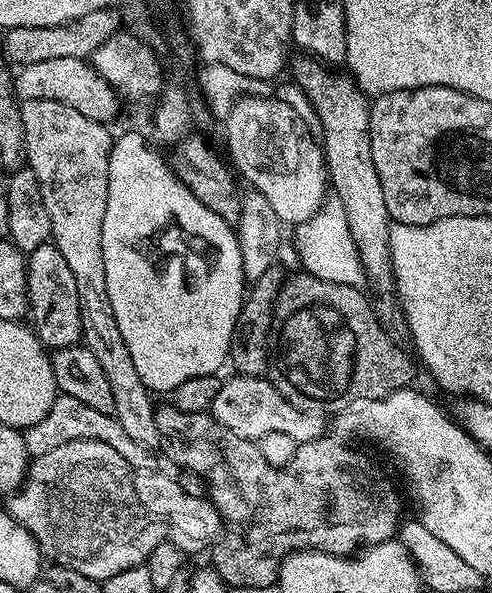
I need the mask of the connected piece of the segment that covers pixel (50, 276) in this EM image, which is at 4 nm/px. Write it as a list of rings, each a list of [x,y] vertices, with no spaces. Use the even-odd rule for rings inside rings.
[[[51,242],[41,244],[41,248],[30,251],[27,260],[27,304],[30,321],[35,321],[33,333],[48,351],[80,345],[83,337],[81,324],[81,304],[77,296],[77,280],[61,256],[61,252]]]

